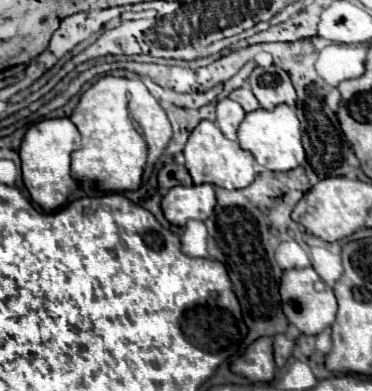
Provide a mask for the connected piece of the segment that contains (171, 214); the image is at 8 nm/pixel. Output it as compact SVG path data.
M209 183L191 185L191 187L173 187L163 197L165 219L173 225L185 225L189 219L205 219L214 215L215 187Z

